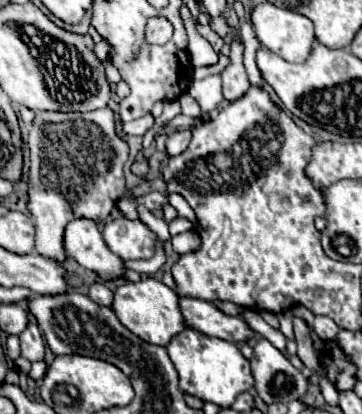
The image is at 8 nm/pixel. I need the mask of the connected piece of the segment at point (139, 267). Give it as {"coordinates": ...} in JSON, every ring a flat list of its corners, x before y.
{"coordinates":[[157,242,157,250,155,250,155,256,153,256,153,258,149,258,149,260,125,262,125,266,127,266,129,270,137,270,137,272,143,274,143,276,151,276,151,274,155,274,163,264,165,264,165,254,163,254,163,246,161,246,161,242]]}

